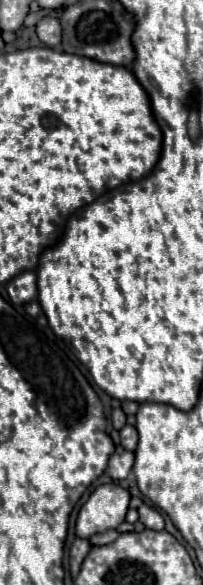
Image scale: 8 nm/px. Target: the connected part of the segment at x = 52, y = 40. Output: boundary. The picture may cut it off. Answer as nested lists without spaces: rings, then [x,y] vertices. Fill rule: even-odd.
[[[43,16],[35,24],[35,32],[45,46],[59,48],[59,44],[61,44],[61,24],[55,16]]]

